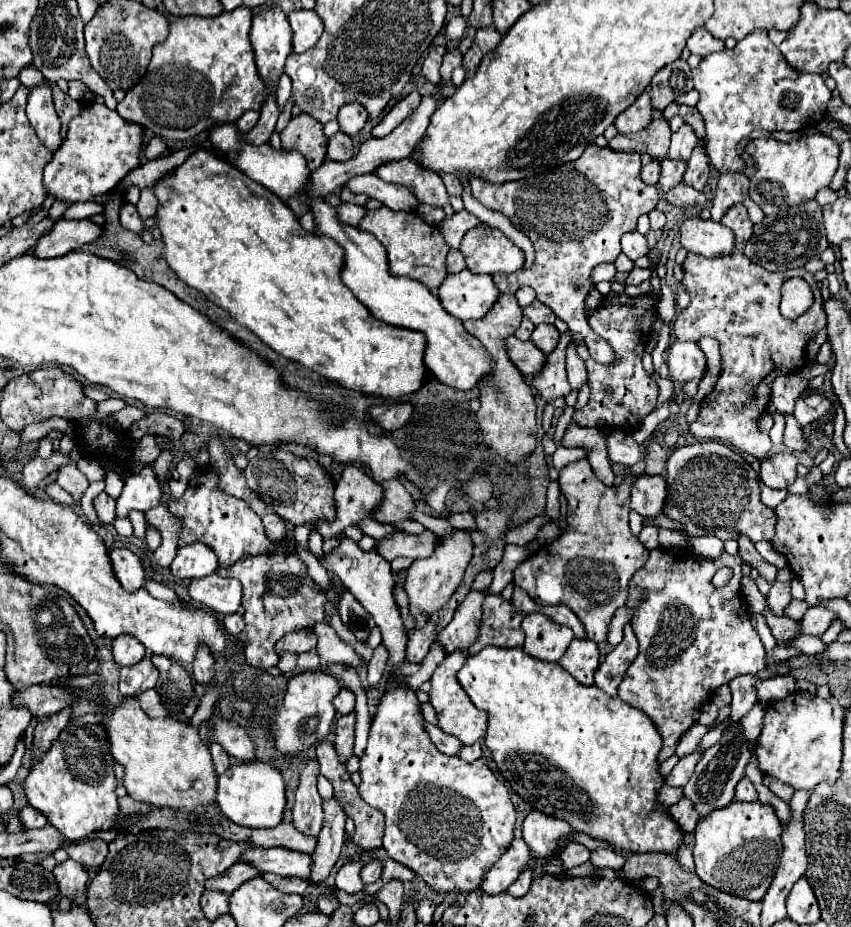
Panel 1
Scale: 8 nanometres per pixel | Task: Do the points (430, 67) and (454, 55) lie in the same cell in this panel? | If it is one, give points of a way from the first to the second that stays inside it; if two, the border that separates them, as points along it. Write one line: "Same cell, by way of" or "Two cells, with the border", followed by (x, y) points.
Two cells, with the border (442, 81), (440, 75), (440, 67), (442, 64), (443, 56), (446, 54), (447, 48)

